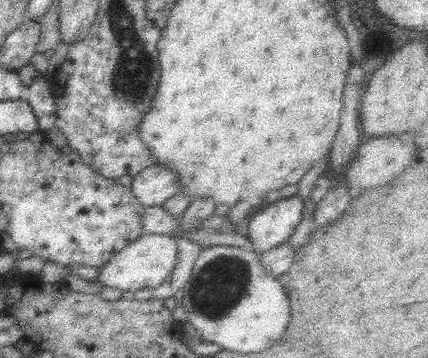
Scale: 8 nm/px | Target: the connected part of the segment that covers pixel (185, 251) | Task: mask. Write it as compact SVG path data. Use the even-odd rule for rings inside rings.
M177 234L175 236L179 246L179 259L177 259L177 269L173 273L173 277L163 286L151 290L151 298L164 300L173 297L176 291L183 290L185 283L189 277L194 259L199 255L202 247L189 239L185 234Z

